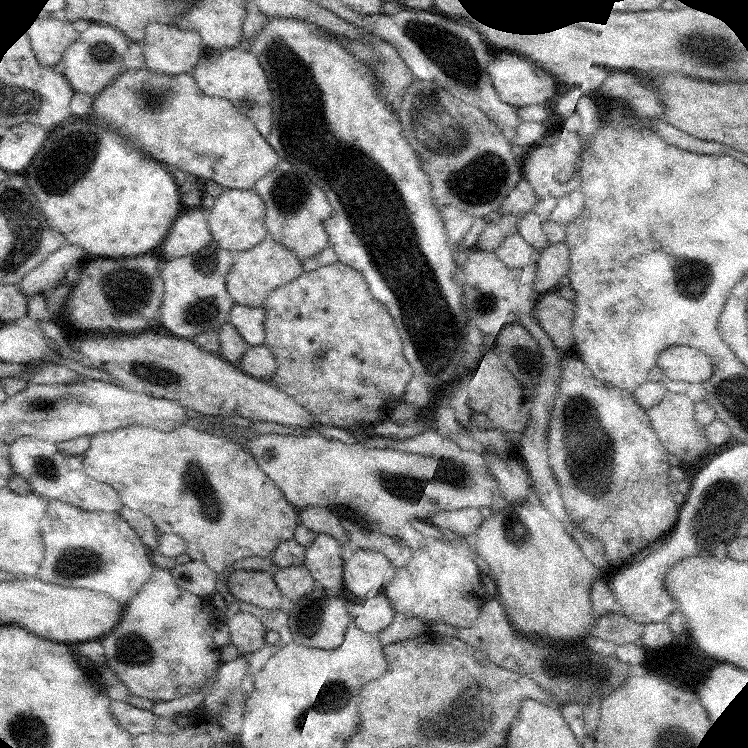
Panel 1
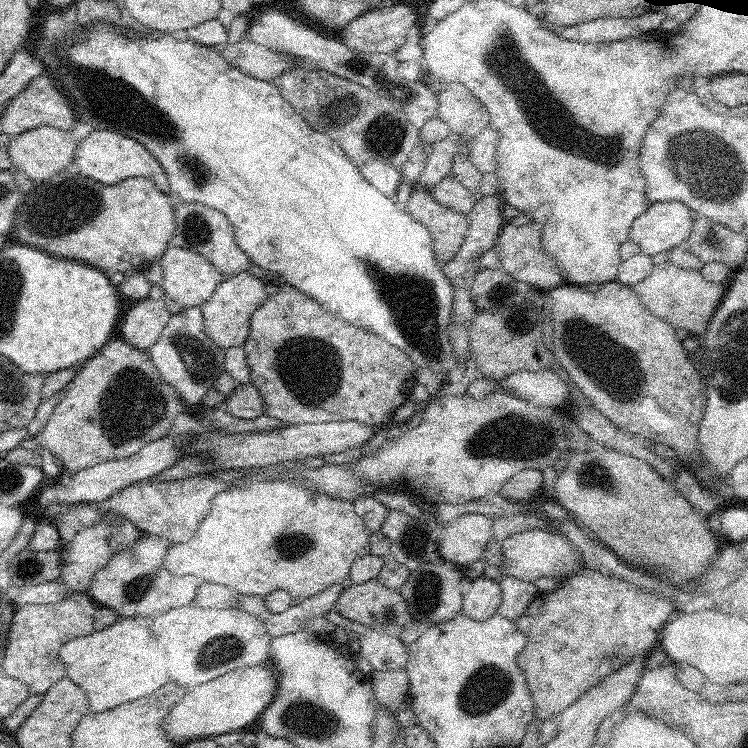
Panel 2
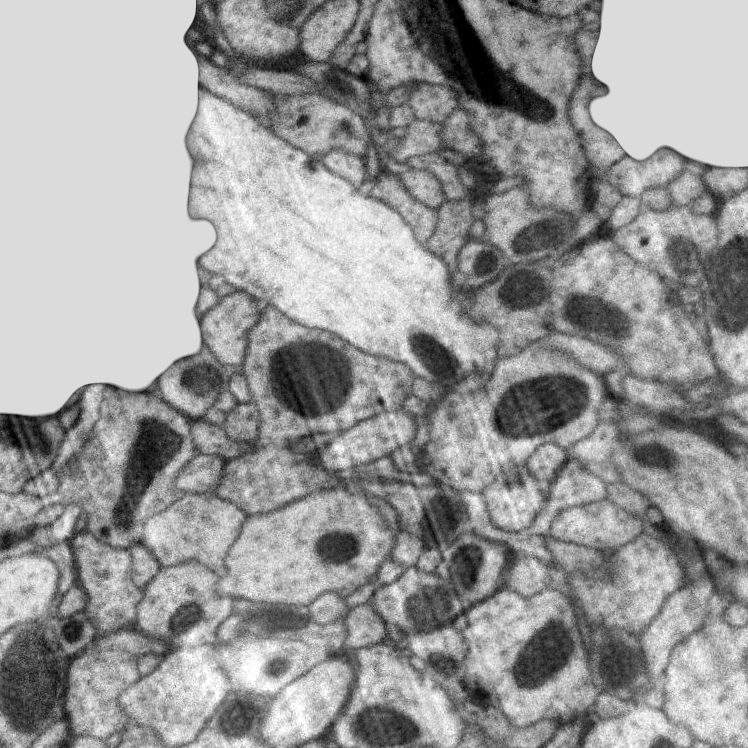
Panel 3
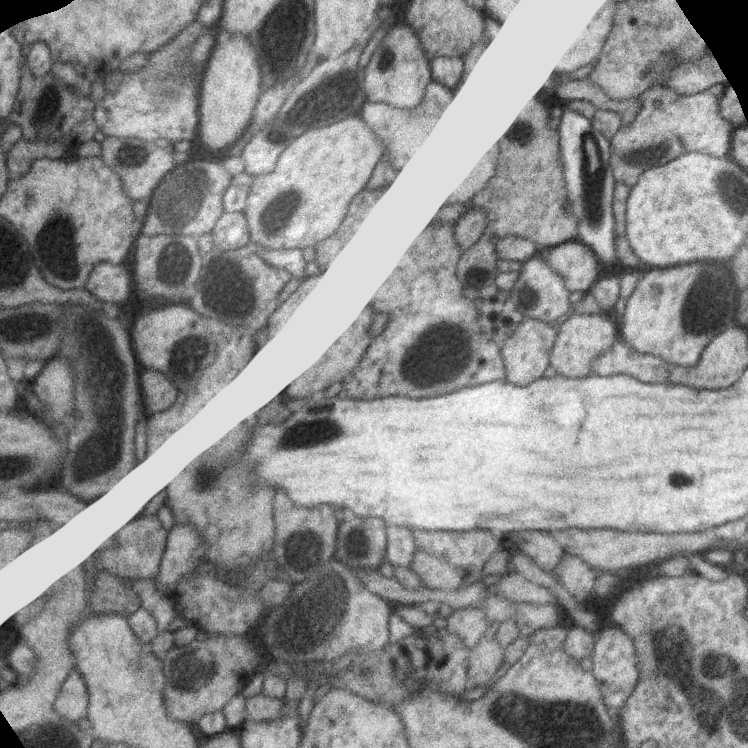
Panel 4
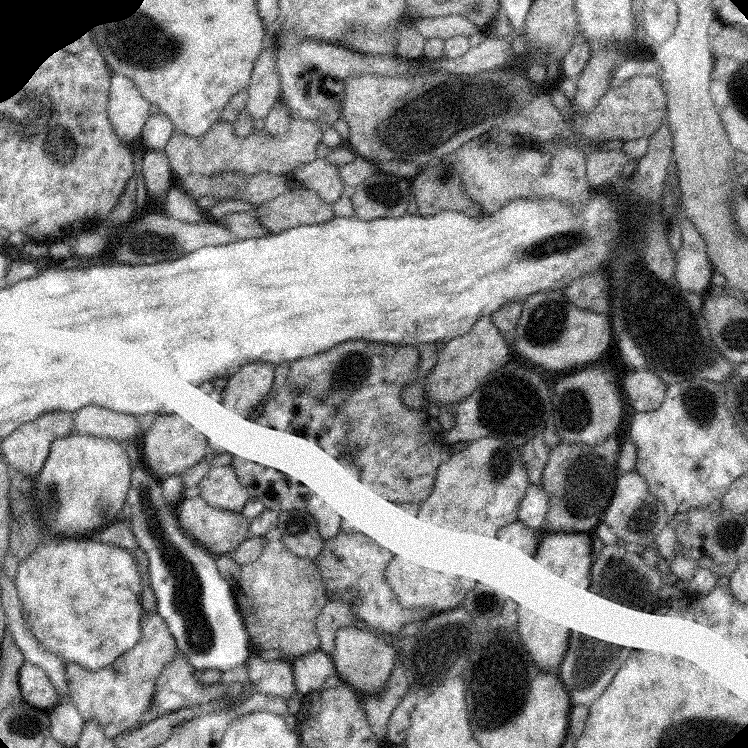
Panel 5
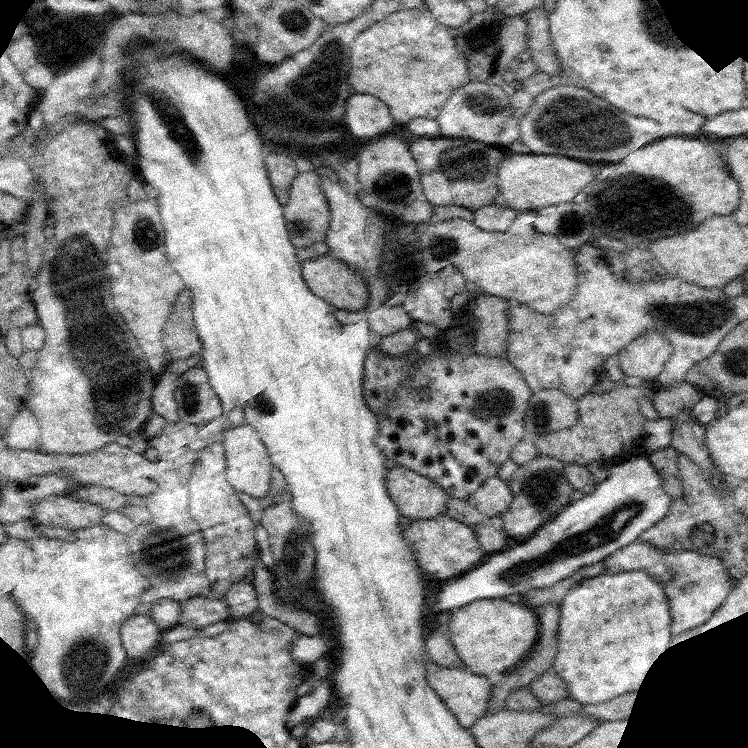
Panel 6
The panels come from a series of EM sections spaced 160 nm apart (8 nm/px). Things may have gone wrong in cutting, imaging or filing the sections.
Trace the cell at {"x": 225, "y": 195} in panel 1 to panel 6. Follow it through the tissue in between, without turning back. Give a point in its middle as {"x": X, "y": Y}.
{"x": 445, "y": 547}

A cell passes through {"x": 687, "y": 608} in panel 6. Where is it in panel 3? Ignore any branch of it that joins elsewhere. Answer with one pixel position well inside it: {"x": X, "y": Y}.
{"x": 20, "y": 449}

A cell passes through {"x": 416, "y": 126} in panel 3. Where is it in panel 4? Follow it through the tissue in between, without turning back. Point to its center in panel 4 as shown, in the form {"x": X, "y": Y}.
{"x": 469, "y": 624}

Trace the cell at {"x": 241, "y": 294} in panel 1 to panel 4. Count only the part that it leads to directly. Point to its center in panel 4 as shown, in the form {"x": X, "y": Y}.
{"x": 525, "y": 352}

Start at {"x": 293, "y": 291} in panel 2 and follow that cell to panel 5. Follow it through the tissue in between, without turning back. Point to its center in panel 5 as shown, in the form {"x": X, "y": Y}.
{"x": 400, "y": 452}

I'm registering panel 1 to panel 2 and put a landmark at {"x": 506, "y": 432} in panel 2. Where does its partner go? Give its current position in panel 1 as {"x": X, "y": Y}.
{"x": 471, "y": 473}

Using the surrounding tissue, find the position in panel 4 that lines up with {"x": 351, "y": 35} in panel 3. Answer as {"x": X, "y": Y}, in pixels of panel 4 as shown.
{"x": 598, "y": 661}

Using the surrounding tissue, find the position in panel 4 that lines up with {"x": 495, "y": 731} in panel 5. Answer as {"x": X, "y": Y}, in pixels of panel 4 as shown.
{"x": 288, "y": 13}

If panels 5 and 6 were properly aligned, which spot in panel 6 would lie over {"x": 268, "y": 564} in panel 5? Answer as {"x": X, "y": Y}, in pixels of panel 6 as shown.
{"x": 575, "y": 449}

